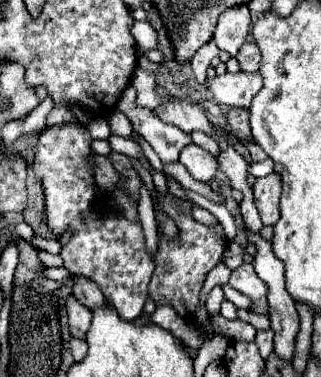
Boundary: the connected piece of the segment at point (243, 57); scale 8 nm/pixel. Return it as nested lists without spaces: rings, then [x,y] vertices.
[[[244,43],[240,53],[236,55],[242,71],[246,73],[258,73],[260,71],[260,61],[262,61],[262,55],[260,55],[260,49],[256,43]]]

